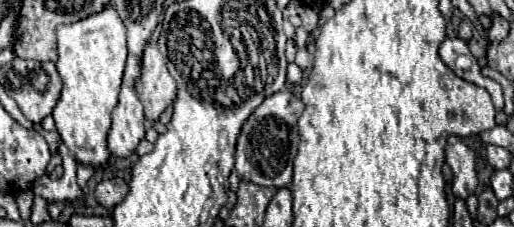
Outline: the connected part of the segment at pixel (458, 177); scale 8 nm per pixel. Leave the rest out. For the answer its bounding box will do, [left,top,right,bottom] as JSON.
[447,137,477,199]

